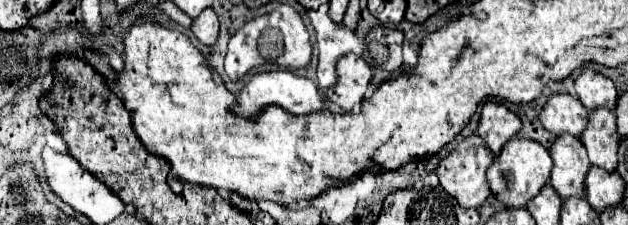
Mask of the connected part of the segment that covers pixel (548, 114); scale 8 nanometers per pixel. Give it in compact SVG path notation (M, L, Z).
M567 93L553 95L539 115L541 125L555 135L575 135L579 137L587 125L587 109L583 103Z

